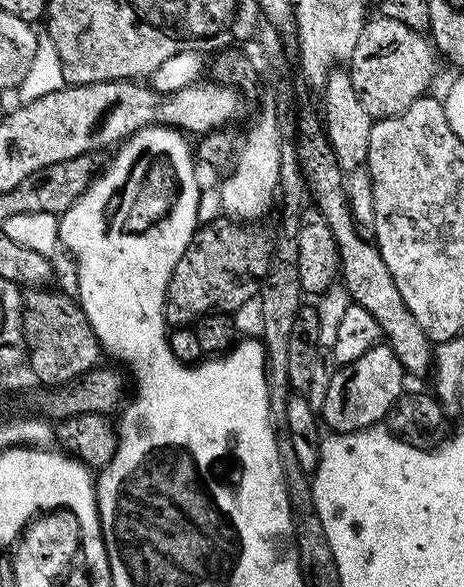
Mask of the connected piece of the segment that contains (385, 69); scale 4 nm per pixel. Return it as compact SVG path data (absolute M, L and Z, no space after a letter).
M383 17L369 18L350 60L354 89L366 113L370 113L373 120L389 119L392 115L401 115L415 99L425 98L427 91L424 90L431 85L436 71L435 58L431 42L414 33L414 29L406 29L406 25Z

